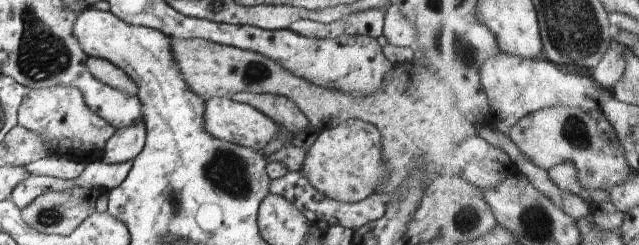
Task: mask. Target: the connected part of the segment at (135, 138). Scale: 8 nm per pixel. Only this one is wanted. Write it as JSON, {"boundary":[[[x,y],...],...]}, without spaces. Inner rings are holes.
{"boundary":[[[143,121],[118,128],[107,141],[100,160],[107,164],[133,160],[144,149],[145,143],[146,124]]]}

